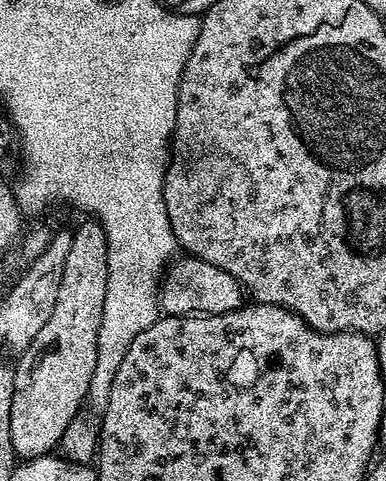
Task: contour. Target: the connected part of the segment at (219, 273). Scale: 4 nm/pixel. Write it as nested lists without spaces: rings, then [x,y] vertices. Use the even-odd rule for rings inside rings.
[[[188,254],[170,263],[159,285],[159,308],[167,316],[214,316],[233,312],[246,300],[245,289],[227,270],[219,270],[219,266],[211,266],[211,262],[196,260]]]

